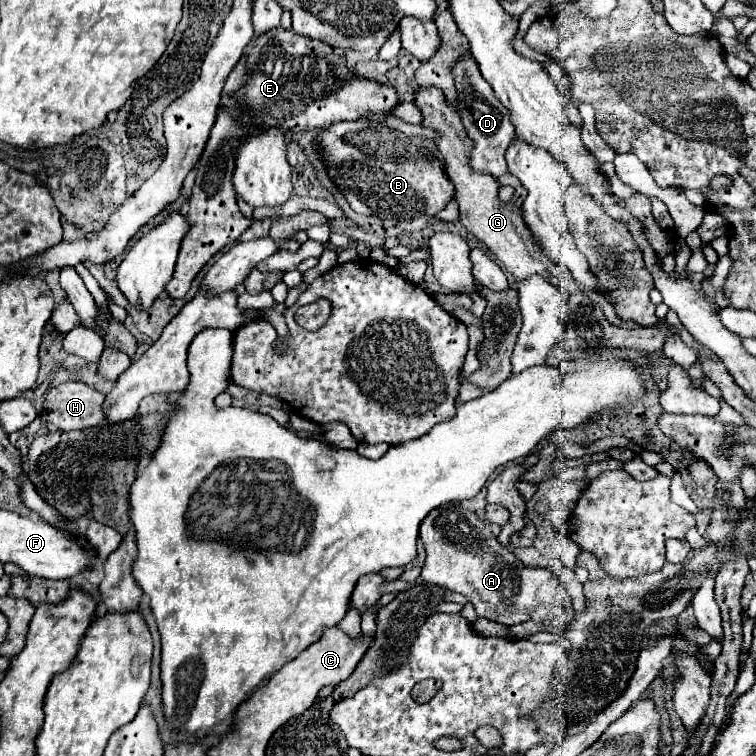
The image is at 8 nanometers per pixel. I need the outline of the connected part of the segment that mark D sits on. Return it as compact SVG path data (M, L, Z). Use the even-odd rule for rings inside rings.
M463 56L453 68L453 76L455 76L457 92L459 92L457 112L467 130L467 136L475 142L475 148L471 152L471 166L473 166L473 170L487 172L487 174L493 174L499 178L501 174L507 172L505 150L511 144L511 140L515 138L513 124L509 120L509 110L493 96L493 88L489 88L485 78L481 78L481 72L479 72L473 56Z

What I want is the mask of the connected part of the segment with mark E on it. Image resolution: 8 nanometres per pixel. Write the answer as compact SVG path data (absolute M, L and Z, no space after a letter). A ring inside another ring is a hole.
M281 28L265 32L245 48L245 58L249 80L245 88L231 92L231 98L237 100L235 106L221 108L217 112L215 126L199 160L199 170L187 210L189 232L181 240L175 274L167 284L167 294L171 298L185 296L197 272L219 250L223 250L227 244L237 242L239 236L251 226L251 220L247 220L239 212L237 194L231 184L233 160L245 136L249 136L253 130L269 128L313 132L333 122L357 120L367 114L391 116L395 106L399 104L399 94L393 86L357 78L357 74L347 66L341 50L327 46L325 42L299 36L293 30Z

